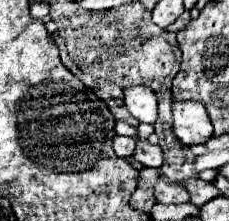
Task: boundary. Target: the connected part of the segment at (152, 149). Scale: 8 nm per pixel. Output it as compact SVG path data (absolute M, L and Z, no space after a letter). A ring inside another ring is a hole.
M138 140L136 150L134 150L134 158L136 158L142 166L154 166L154 168L162 166L162 162L164 162L162 148L150 144L148 140Z

